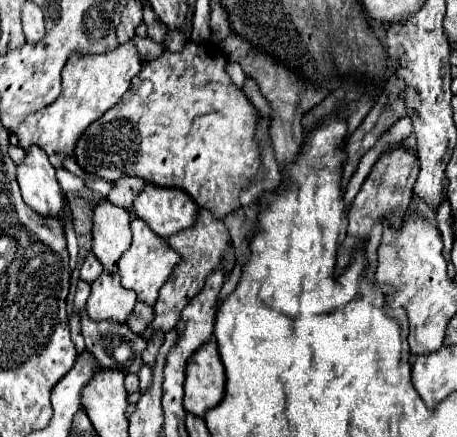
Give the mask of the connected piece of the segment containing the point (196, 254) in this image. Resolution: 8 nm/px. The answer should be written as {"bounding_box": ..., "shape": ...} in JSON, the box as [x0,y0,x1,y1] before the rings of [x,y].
{"bounding_box":[149,209,229,333],"shape":[[[199,209],[195,225],[171,235],[167,239],[167,243],[169,243],[169,247],[173,247],[173,251],[177,251],[181,255],[181,261],[173,269],[173,275],[167,279],[167,283],[161,287],[159,299],[153,305],[155,317],[153,317],[153,323],[149,327],[153,331],[163,331],[163,333],[171,331],[177,325],[177,319],[179,319],[183,307],[203,289],[205,277],[209,273],[213,273],[217,269],[217,265],[221,263],[223,251],[225,251],[225,247],[229,243],[229,233],[227,233],[227,227],[223,225],[223,221],[217,219],[211,211]]]}

